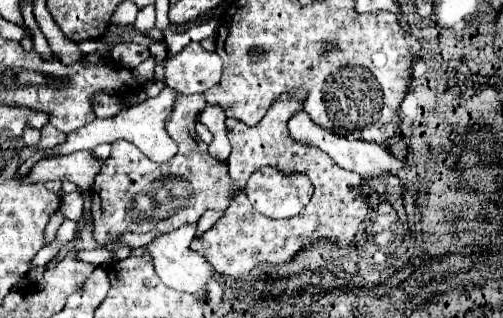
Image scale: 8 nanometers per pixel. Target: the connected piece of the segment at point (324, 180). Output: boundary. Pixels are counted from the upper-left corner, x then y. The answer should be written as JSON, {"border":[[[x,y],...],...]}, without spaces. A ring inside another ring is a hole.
{"border":[[[292,90],[282,94],[262,118],[256,128],[248,128],[240,124],[236,118],[226,118],[226,136],[230,140],[231,153],[227,160],[229,174],[233,180],[232,200],[226,208],[226,216],[206,230],[202,236],[194,238],[190,249],[204,256],[217,273],[230,276],[234,280],[248,280],[250,272],[260,264],[286,264],[300,250],[310,244],[318,244],[322,240],[332,242],[336,246],[350,246],[354,236],[358,234],[358,226],[366,218],[368,202],[362,196],[364,180],[356,176],[356,172],[348,172],[336,166],[326,152],[316,146],[302,144],[294,140],[288,132],[288,120],[302,110],[302,102],[306,100],[306,90]],[[271,166],[284,173],[293,171],[304,173],[312,186],[314,194],[310,204],[290,220],[270,220],[254,210],[244,189],[253,172]]]}

